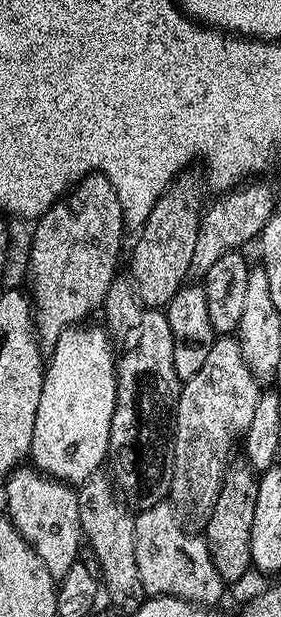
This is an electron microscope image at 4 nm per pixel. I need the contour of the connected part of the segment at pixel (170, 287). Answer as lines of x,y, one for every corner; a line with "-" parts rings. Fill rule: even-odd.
191,171
180,173
157,199
153,211
149,211
149,219
138,230
139,238
131,253
129,276
135,284
137,295
149,306
167,306
173,295
177,295
177,291
188,280
199,220
205,209
204,186
201,181
200,185

